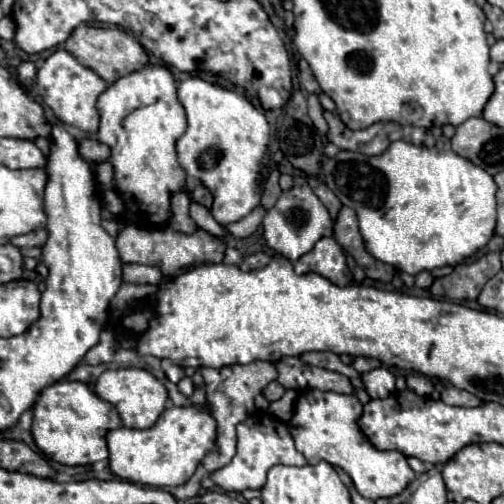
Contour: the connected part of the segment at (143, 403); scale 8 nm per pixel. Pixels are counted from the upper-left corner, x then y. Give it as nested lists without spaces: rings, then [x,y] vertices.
[[[119,368],[119,370],[107,370],[99,376],[95,384],[95,394],[107,402],[111,402],[119,416],[123,426],[127,428],[149,428],[157,418],[163,414],[167,408],[169,396],[167,388],[147,370],[137,370],[137,368]]]

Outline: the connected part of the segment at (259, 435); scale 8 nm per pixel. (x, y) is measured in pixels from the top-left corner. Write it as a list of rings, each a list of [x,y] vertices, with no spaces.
[[[255,412],[247,420],[237,426],[237,454],[235,458],[223,466],[221,470],[211,474],[211,480],[227,492],[243,492],[247,488],[261,490],[265,484],[265,476],[269,468],[285,464],[285,466],[305,466],[305,456],[295,448],[295,442],[289,434],[289,428],[279,418],[273,418],[269,412]]]

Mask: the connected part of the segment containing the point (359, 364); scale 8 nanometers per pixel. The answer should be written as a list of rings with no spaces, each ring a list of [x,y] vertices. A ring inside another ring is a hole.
[[[359,356],[359,358],[353,360],[353,368],[355,368],[359,374],[369,372],[369,370],[375,370],[375,368],[379,368],[379,366],[381,366],[381,362],[377,362],[375,358],[363,358],[363,356]]]

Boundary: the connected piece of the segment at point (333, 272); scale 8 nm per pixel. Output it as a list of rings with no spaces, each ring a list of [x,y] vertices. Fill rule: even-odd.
[[[321,238],[309,254],[303,254],[295,262],[297,274],[321,274],[337,286],[347,286],[351,282],[351,274],[347,270],[345,252],[337,244],[335,238]]]

